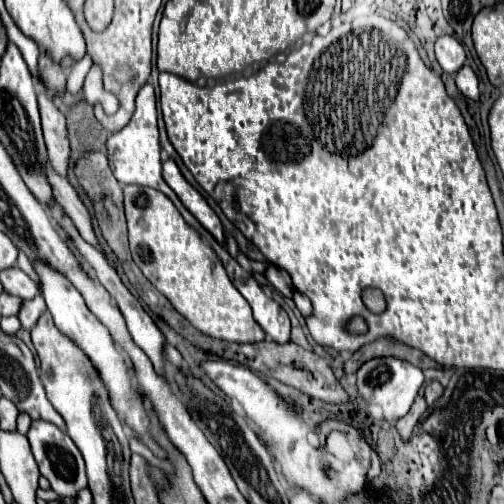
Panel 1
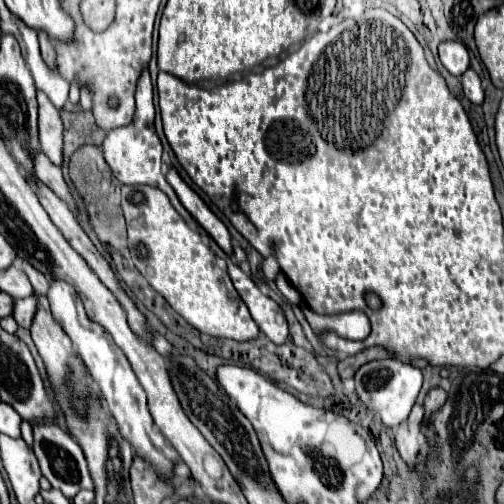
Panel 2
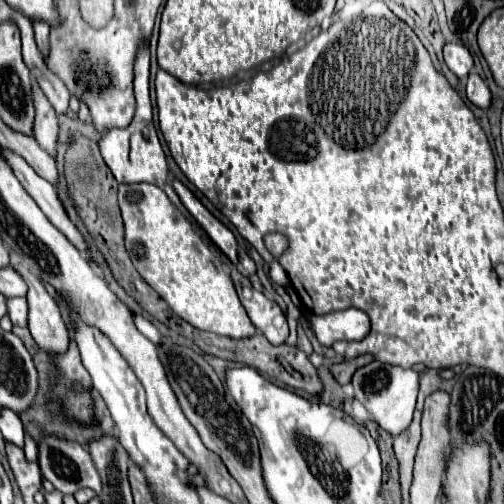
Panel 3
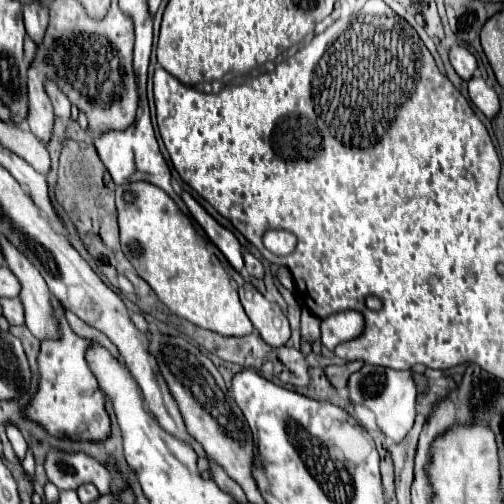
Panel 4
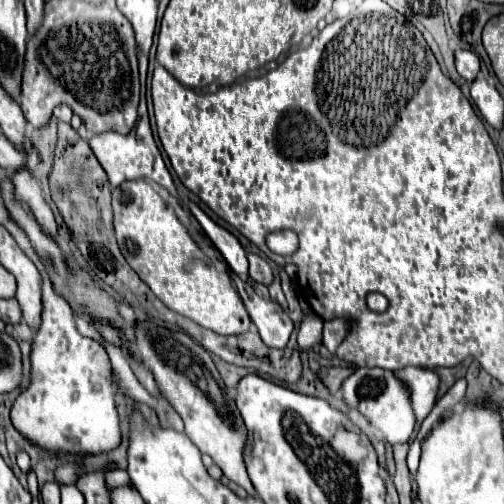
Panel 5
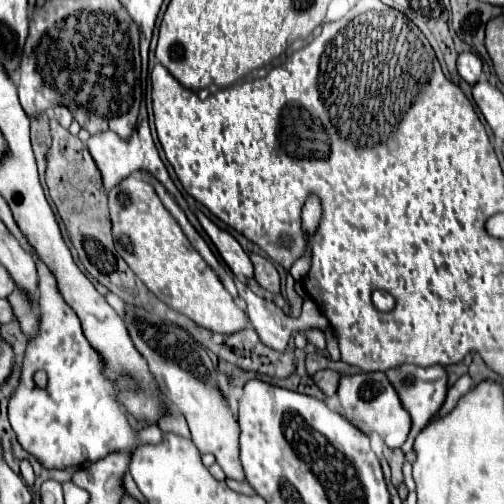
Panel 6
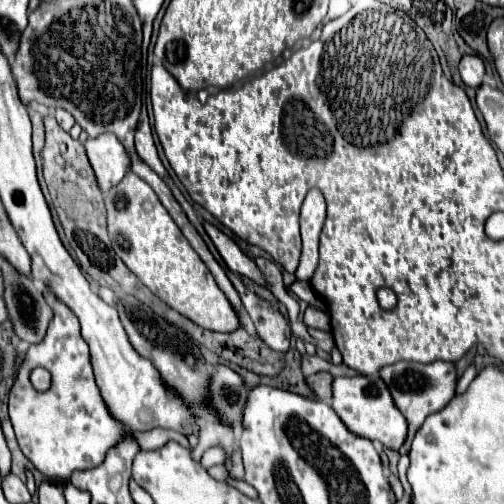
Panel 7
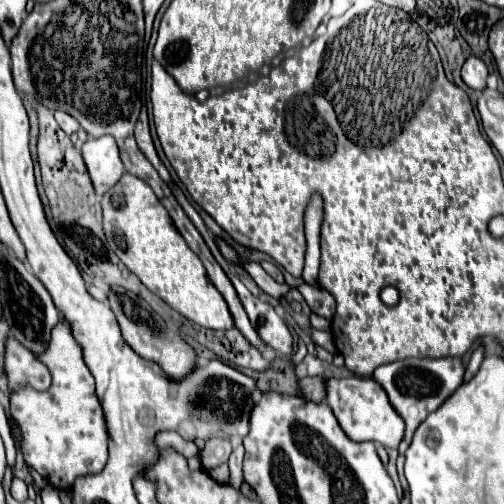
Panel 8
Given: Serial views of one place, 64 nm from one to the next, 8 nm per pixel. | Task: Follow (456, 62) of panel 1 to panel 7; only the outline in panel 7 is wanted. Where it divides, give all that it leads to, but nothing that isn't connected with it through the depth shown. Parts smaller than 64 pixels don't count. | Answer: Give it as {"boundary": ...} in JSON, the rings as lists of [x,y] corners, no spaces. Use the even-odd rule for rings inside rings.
{"boundary":[[[464,56],[460,62],[460,76],[466,86],[478,88],[484,82],[484,62],[478,56]]]}

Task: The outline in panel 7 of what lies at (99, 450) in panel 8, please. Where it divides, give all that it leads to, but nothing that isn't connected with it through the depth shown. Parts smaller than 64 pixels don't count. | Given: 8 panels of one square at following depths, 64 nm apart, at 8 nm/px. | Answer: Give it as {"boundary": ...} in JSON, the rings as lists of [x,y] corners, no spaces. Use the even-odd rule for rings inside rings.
{"boundary":[[[44,288],[44,296],[54,308],[54,320],[48,326],[46,338],[26,352],[26,360],[10,388],[10,418],[20,450],[34,468],[50,480],[68,482],[72,472],[96,468],[104,462],[108,448],[118,444],[124,428],[112,420],[100,390],[96,388],[88,344],[84,344],[80,336],[76,316],[72,316],[48,288]],[[36,366],[44,366],[52,374],[52,386],[46,392],[38,392],[30,384],[28,376]]]}

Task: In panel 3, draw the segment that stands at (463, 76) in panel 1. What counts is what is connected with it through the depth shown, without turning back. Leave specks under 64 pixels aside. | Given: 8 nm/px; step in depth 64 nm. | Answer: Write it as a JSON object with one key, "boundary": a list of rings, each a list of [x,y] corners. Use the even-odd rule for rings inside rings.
{"boundary":[[[470,72],[470,76],[468,76],[466,94],[468,94],[468,100],[472,104],[476,104],[478,108],[482,108],[482,110],[488,110],[490,104],[492,104],[490,88],[484,84],[484,80],[476,72]]]}

